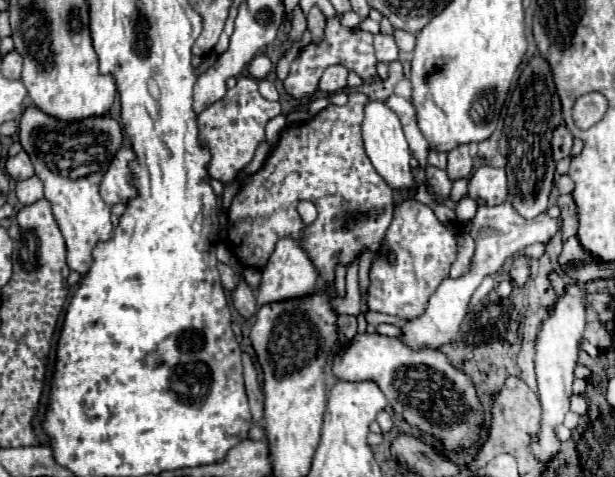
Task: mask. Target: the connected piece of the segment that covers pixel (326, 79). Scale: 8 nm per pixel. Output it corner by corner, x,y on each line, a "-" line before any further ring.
340,65
328,67
320,79
320,91
326,95
342,91
346,87
346,77
348,77
348,71
344,67

